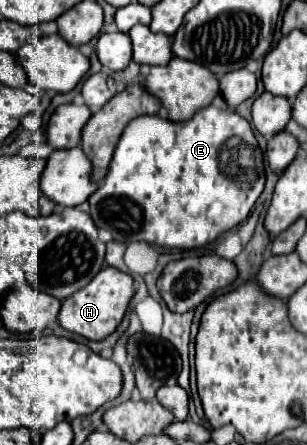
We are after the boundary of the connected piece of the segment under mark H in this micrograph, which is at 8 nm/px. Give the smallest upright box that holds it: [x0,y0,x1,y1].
[58,266,134,340]

